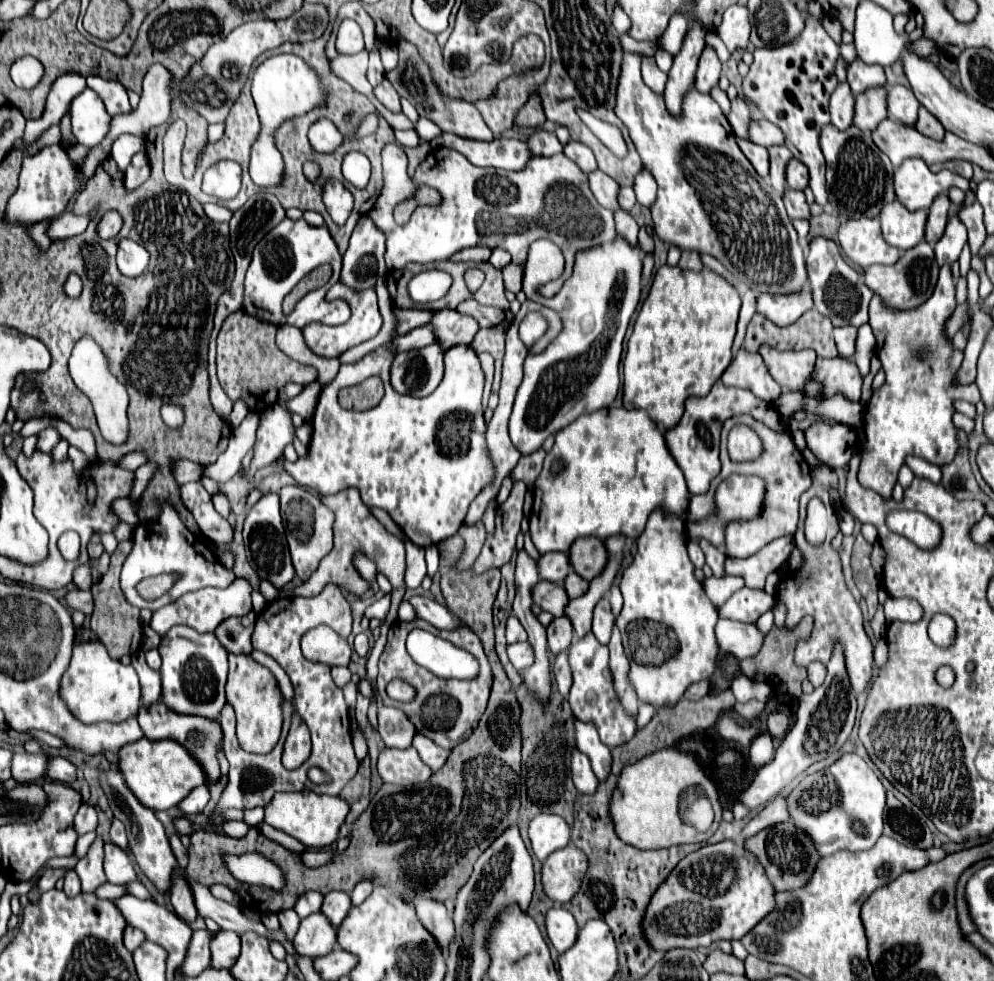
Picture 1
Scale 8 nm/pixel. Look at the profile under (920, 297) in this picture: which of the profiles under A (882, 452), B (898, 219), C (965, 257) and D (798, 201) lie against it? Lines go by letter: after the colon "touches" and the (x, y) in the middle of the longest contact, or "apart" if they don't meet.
A: touches (913, 306)
B: touches (912, 246)
C: apart
D: apart

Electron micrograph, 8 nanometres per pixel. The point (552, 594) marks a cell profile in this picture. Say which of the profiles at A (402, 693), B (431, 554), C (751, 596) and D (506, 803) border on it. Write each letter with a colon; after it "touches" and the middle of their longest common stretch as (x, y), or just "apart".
A: apart
B: apart
C: apart
D: apart

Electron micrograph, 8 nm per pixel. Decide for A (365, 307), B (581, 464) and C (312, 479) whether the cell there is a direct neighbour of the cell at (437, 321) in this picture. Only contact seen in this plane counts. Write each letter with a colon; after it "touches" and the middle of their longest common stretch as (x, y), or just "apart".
A: apart
B: apart
C: touches (458, 344)

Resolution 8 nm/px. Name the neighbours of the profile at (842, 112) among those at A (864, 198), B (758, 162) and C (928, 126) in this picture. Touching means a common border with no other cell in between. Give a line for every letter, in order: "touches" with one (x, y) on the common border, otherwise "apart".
A: touches (839, 128)
B: apart
C: apart

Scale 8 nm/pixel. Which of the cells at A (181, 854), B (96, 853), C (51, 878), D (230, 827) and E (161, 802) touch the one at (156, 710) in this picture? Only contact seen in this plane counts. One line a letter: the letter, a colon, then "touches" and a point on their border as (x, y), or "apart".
A: apart
B: apart
C: apart
D: apart
E: touches (186, 752)

